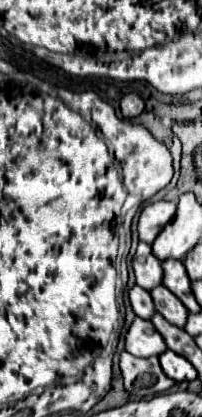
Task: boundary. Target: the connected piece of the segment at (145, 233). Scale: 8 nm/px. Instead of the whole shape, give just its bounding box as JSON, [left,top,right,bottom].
[139,202,177,244]

